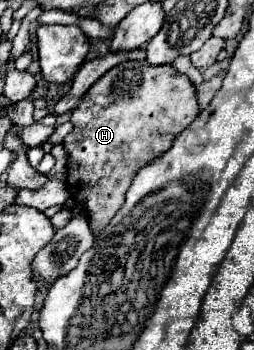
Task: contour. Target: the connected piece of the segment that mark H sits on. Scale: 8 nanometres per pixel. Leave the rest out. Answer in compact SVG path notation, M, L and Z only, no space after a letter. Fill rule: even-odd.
M127 61L107 71L79 99L71 111L73 131L65 137L67 191L87 215L93 235L99 235L121 209L125 187L141 163L161 155L171 141L199 115L195 87L171 65L149 67L145 61Z

